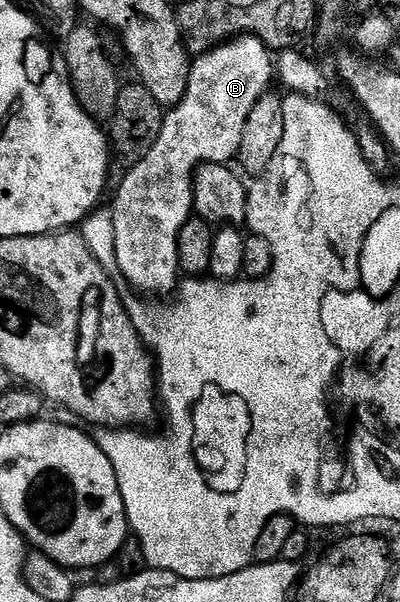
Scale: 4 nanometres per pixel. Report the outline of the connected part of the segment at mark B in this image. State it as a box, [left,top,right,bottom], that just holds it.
[110,40,274,296]

